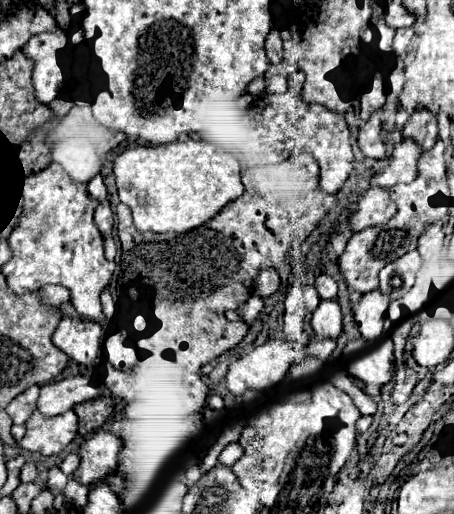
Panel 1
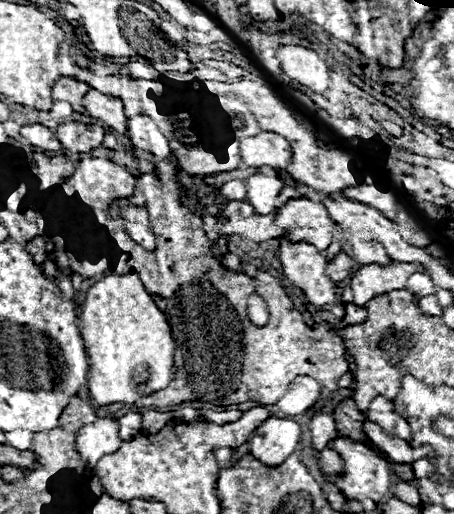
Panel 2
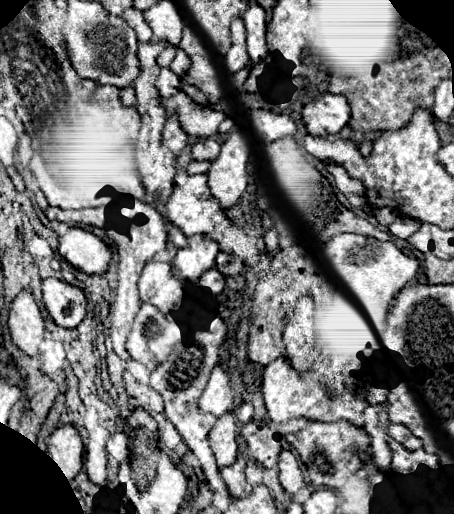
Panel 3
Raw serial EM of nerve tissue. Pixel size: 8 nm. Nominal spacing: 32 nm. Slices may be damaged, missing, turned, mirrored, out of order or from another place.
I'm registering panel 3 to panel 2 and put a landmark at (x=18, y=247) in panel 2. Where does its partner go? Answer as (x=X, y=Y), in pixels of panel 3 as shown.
(x=391, y=407)

